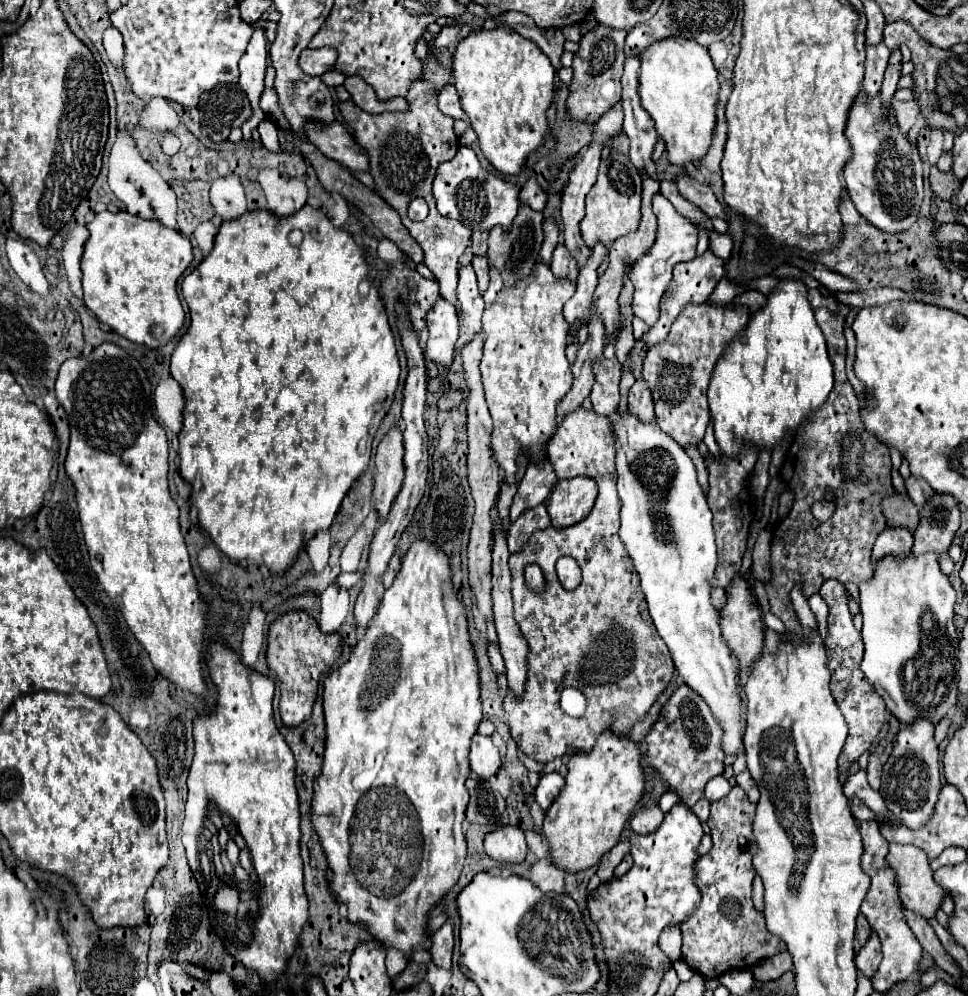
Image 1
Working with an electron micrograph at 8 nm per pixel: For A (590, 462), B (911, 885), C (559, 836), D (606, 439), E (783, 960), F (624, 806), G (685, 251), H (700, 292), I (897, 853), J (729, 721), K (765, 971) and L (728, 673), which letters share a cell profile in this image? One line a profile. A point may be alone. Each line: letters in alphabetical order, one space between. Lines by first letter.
A D
B I
C F
E K
G
H
J L

